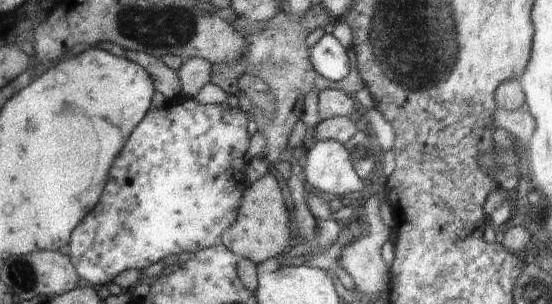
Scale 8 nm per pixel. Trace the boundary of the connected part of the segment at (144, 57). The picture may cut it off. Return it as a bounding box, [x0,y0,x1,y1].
[124,50,182,101]

